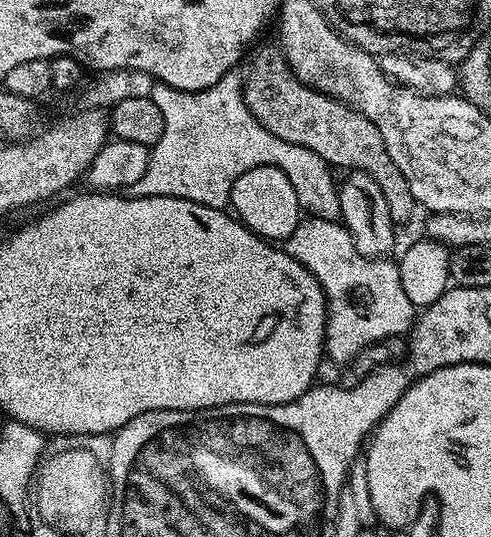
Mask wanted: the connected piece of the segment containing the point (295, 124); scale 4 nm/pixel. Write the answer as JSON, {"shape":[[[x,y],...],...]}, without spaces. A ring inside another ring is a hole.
{"shape":[[[280,49],[261,50],[253,62],[249,75],[246,73],[243,78],[245,103],[251,116],[255,116],[267,132],[279,136],[279,140],[311,148],[311,152],[328,162],[330,167],[347,166],[350,171],[361,171],[373,177],[382,189],[394,223],[407,221],[415,211],[411,184],[407,184],[407,176],[399,172],[395,160],[391,160],[391,152],[387,152],[387,144],[383,142],[379,128],[347,103],[330,94],[320,94],[299,80]]]}

